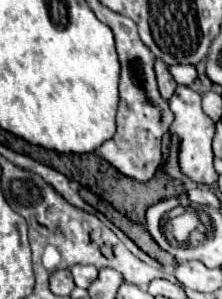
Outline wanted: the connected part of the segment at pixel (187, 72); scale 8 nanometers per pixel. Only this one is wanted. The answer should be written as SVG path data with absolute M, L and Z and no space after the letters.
M174 65L174 67L170 67L170 73L172 73L174 81L180 85L192 85L198 75L194 65Z

